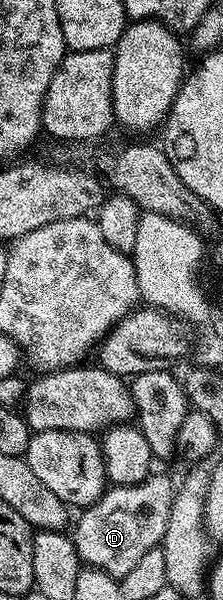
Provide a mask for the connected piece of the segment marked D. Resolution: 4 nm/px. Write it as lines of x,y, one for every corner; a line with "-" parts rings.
151,475
134,485
115,485
106,488
105,494
93,505
80,510
81,518
71,529
77,554
86,566
107,571
107,575
121,578
135,567
136,561
147,551
158,548
167,531
171,503
175,492
174,482
165,477

